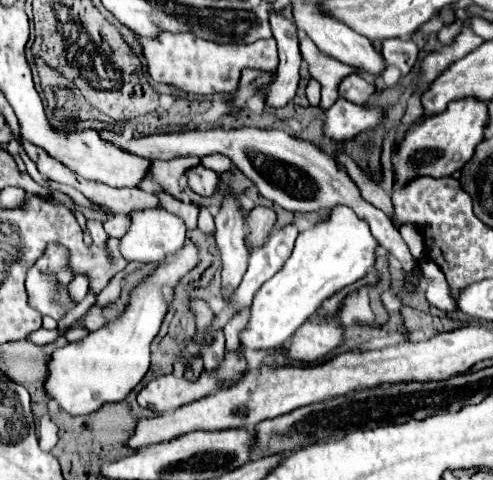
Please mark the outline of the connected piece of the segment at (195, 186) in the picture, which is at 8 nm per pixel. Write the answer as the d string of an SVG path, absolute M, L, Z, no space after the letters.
M196 165L196 167L190 167L186 169L186 179L188 179L188 185L194 193L198 195L212 195L220 177L218 173L202 167L202 165Z

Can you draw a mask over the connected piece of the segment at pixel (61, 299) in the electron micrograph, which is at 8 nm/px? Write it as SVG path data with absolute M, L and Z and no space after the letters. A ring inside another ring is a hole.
M50 245L26 277L26 289L32 305L42 315L50 315L59 321L66 309L75 306L66 295L72 279L74 273L68 269L68 251L60 245Z

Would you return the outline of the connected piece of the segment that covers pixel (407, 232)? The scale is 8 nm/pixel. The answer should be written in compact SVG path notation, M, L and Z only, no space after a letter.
M407 223L399 229L399 233L405 243L408 245L411 254L416 259L420 259L426 250L424 238L420 232L413 225Z

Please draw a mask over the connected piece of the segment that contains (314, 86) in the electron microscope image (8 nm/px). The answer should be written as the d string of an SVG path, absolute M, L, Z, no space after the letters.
M310 79L310 81L308 81L306 95L308 95L310 105L318 105L318 103L320 103L320 83L318 83L316 79Z

